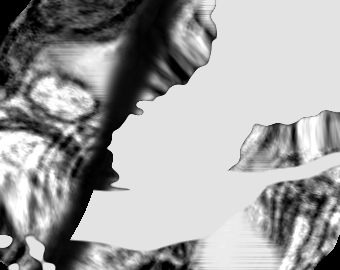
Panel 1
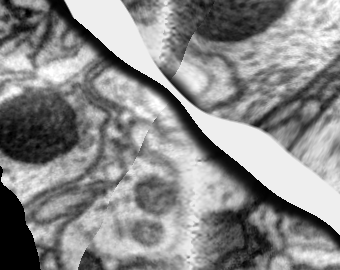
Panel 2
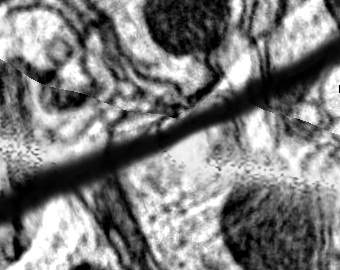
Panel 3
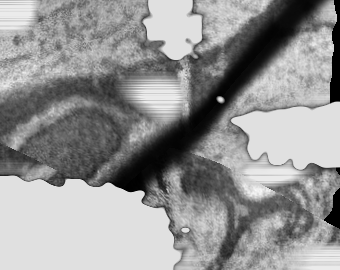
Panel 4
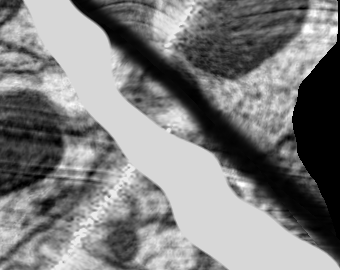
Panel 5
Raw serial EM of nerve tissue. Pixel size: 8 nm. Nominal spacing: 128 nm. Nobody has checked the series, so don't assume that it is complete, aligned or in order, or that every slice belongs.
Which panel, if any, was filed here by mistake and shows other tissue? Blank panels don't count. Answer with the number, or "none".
4

